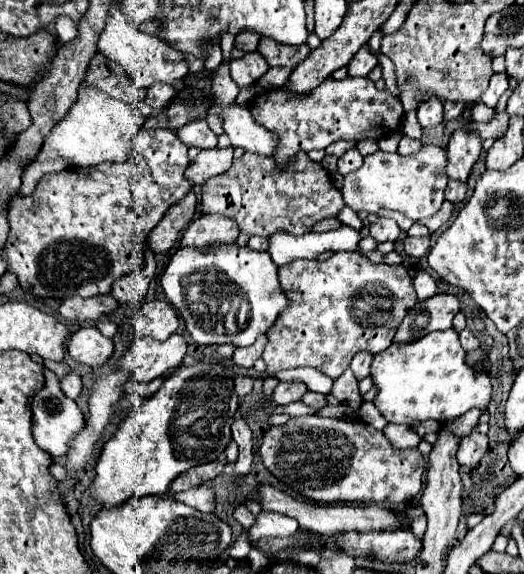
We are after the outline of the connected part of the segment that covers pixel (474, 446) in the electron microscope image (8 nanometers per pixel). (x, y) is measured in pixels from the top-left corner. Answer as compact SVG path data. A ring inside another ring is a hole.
M471 432L469 436L461 438L459 442L459 450L457 450L457 460L461 466L473 470L479 466L483 454L489 450L489 440L485 434L479 432Z

